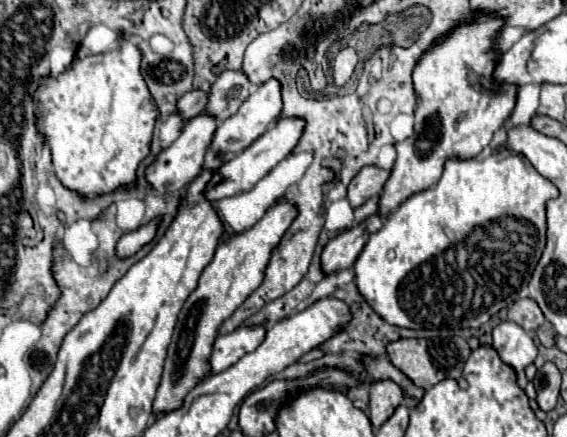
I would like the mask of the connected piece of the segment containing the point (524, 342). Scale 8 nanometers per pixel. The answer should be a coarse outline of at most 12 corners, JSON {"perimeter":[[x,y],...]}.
{"perimeter":[[512,322],[492,330],[492,346],[516,372],[534,362],[532,336]]}

